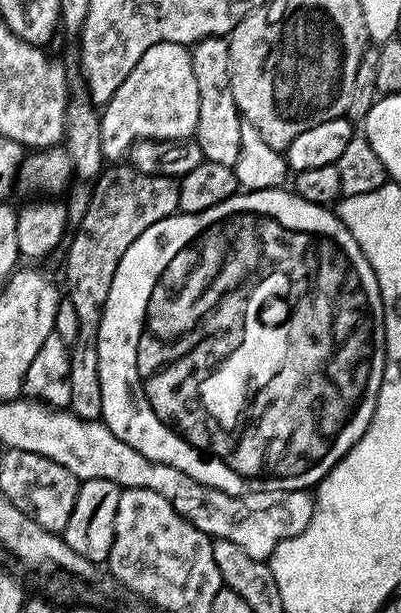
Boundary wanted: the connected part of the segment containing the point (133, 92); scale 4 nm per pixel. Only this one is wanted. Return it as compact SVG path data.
M154 43L134 63L134 71L126 75L122 87L103 106L100 113L100 138L105 162L120 163L127 158L129 149L142 141L186 141L198 127L198 82L194 80L192 51L178 43Z

